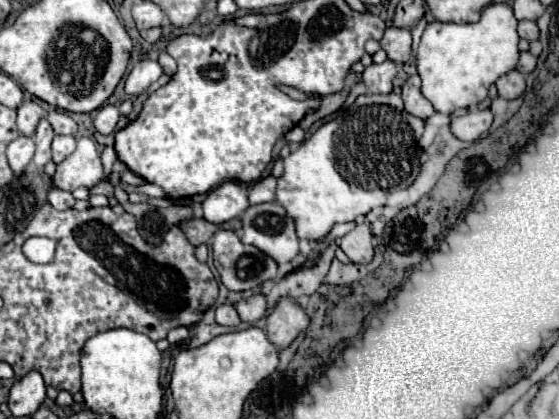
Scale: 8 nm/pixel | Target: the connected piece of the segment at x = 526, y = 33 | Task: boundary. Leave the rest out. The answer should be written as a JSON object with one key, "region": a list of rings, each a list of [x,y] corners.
{"region":[[[519,21],[519,37],[521,39],[527,39],[527,41],[533,41],[533,39],[539,39],[539,29],[535,25],[535,21]]]}

